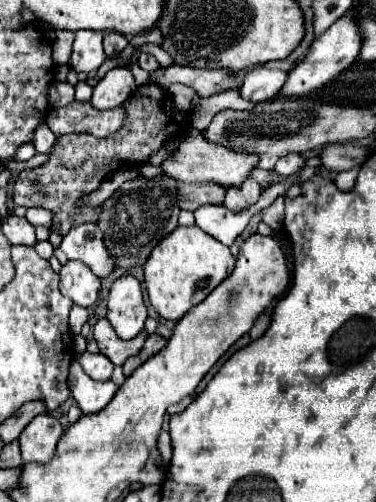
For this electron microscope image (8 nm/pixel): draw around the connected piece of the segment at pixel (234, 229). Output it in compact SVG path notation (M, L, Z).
M210 204L200 206L194 212L196 226L226 246L230 246L234 242L234 238L244 232L248 220L254 214L256 214L254 206L250 206L248 210L232 212L232 210L226 210L224 206L210 206Z

